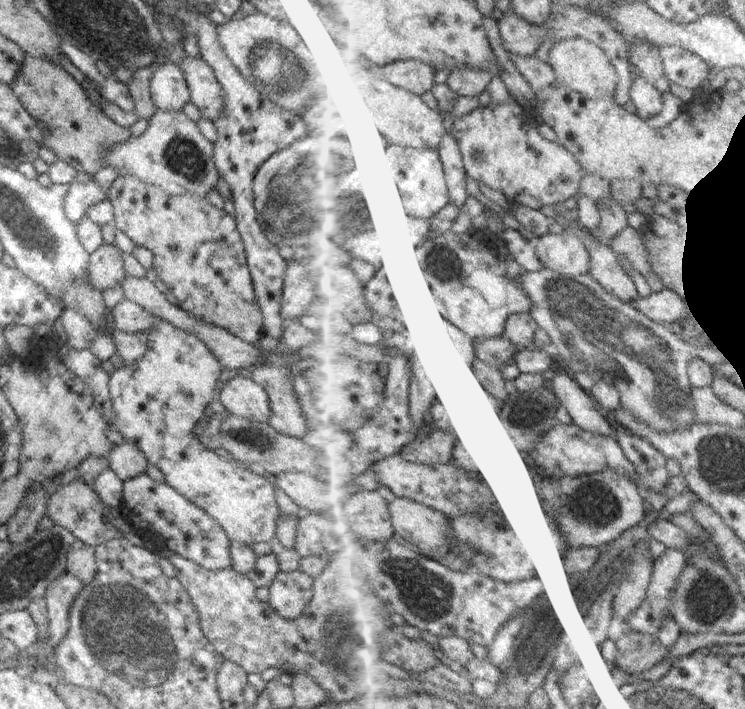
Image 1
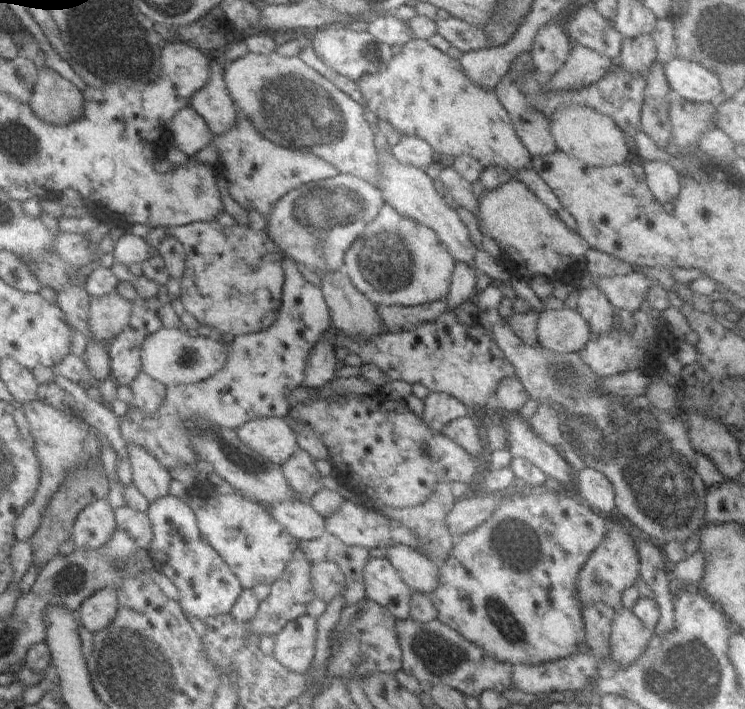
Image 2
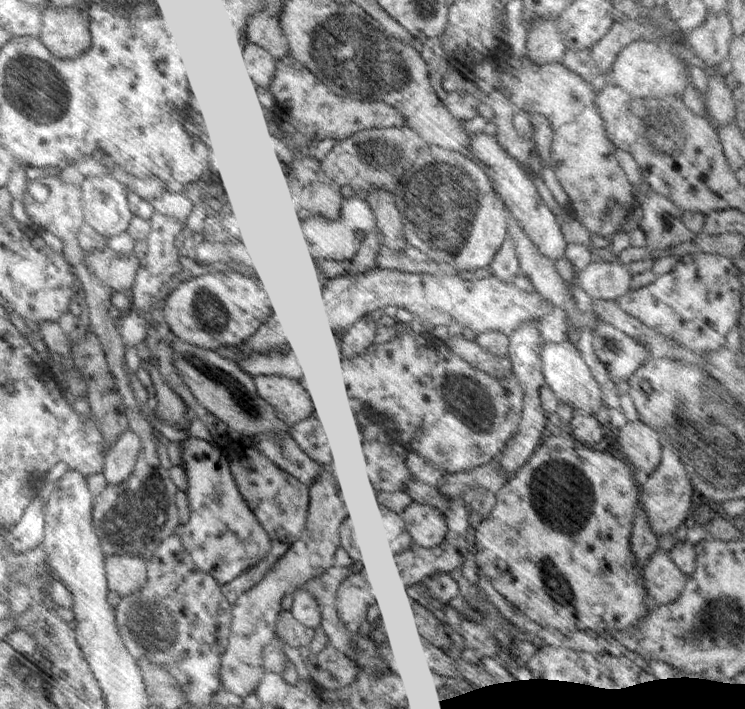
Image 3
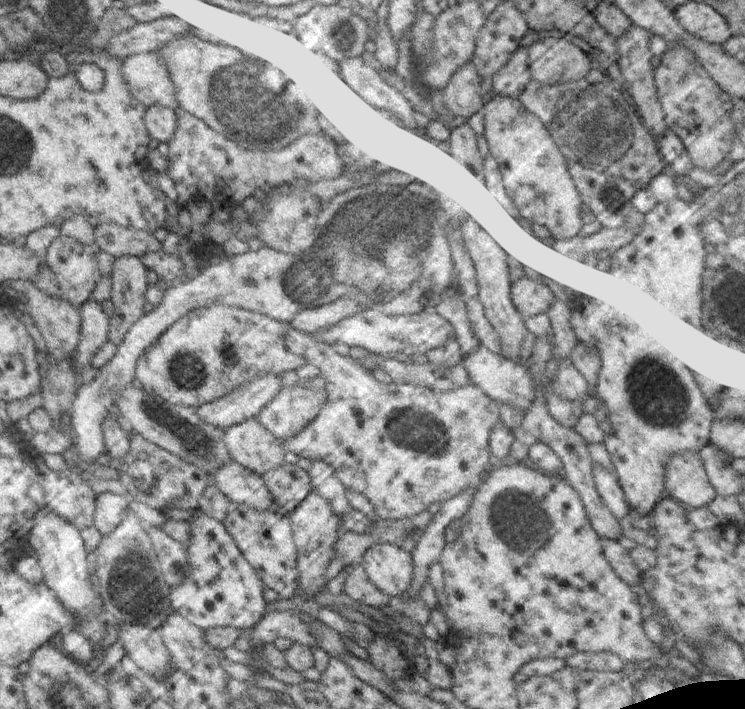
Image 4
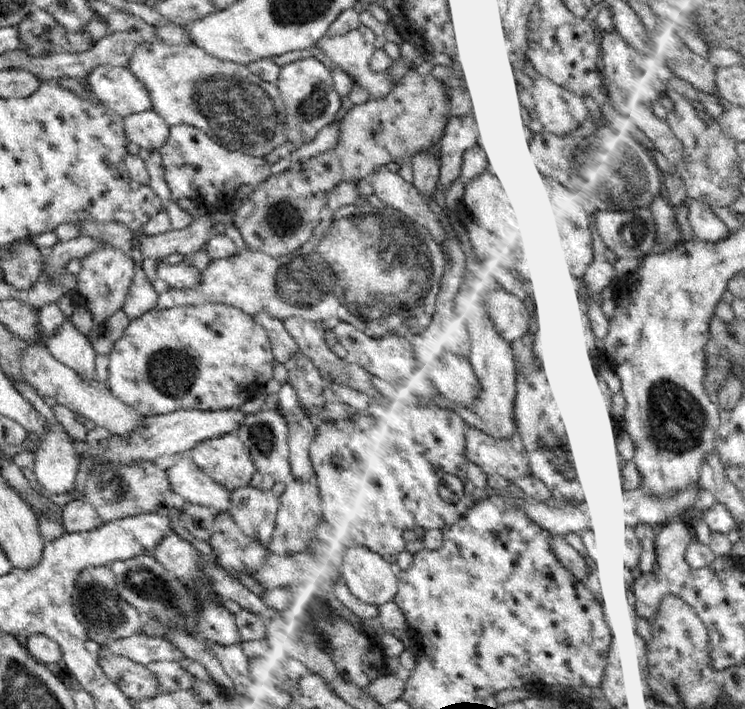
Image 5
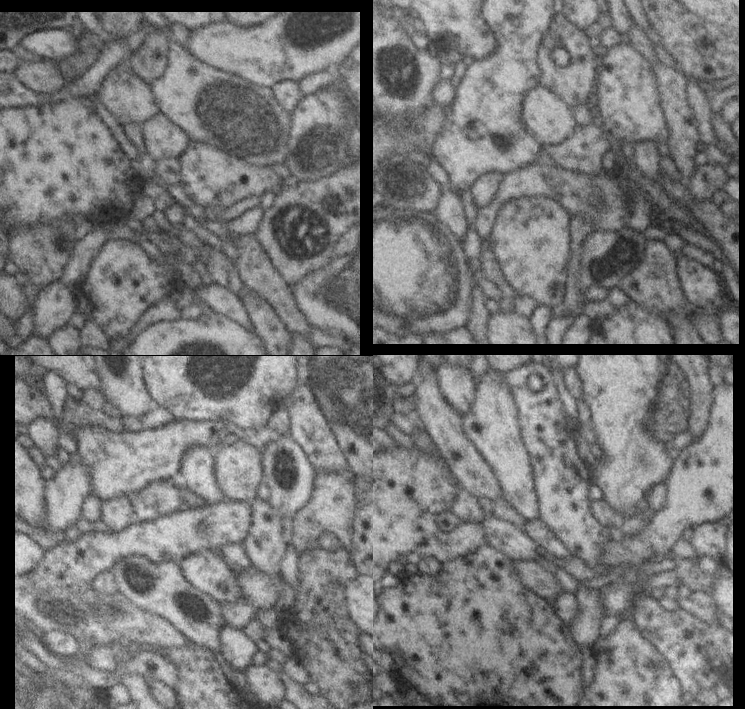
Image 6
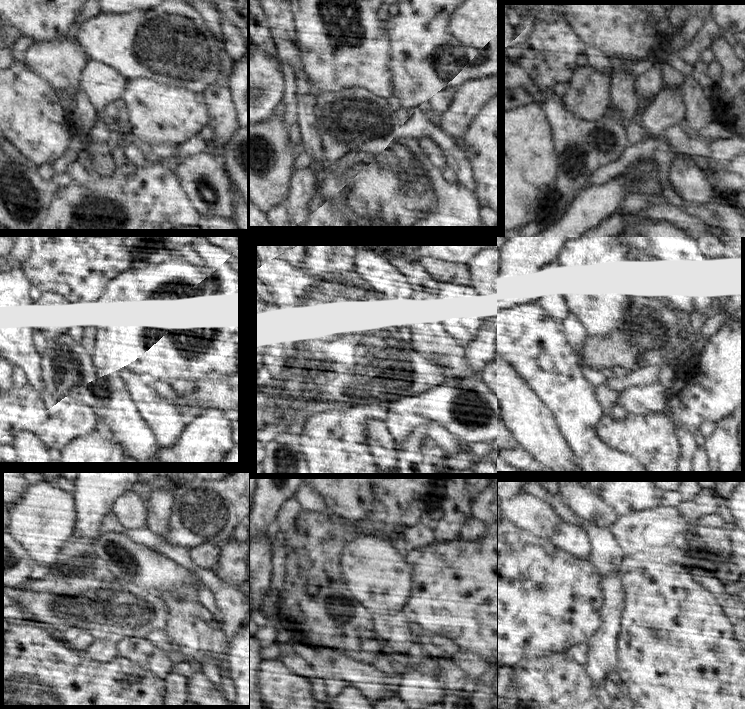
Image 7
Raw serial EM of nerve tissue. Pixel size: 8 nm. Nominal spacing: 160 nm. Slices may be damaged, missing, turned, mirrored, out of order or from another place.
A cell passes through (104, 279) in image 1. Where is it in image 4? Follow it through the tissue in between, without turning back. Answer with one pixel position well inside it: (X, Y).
(60, 324)

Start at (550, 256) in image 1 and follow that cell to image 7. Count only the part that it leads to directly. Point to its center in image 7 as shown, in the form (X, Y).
(491, 272)

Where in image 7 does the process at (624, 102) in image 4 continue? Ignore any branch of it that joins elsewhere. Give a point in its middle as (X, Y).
(468, 100)

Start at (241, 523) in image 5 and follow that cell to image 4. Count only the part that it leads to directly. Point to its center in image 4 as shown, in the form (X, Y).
(290, 485)

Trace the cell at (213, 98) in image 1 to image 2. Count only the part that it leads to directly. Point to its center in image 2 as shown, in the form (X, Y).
(214, 103)

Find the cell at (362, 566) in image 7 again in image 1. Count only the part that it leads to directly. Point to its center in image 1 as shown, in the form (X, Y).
(369, 512)

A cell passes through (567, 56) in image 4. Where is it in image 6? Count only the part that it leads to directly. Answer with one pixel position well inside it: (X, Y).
(550, 121)

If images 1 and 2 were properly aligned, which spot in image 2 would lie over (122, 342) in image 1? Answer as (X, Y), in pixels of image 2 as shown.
(144, 377)

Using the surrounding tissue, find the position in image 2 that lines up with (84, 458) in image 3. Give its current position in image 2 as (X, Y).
(54, 514)

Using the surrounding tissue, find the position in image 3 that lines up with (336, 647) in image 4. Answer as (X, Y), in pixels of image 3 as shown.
(336, 608)

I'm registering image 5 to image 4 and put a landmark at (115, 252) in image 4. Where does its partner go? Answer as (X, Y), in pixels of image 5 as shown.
(100, 259)

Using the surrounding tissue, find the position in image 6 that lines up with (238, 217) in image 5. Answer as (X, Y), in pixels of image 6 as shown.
(260, 233)

